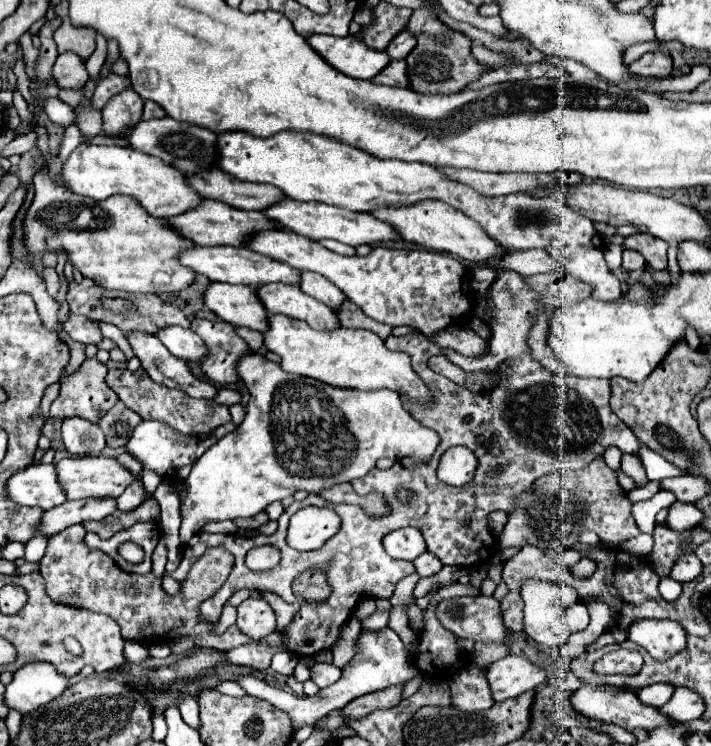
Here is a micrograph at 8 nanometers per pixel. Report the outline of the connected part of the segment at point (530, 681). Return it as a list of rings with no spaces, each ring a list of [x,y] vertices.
[[[512,654],[494,662],[488,668],[486,678],[490,682],[492,696],[496,702],[520,696],[548,680],[544,668],[536,666],[524,656],[512,656]]]

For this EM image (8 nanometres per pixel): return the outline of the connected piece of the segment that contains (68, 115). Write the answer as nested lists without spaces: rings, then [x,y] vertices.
[[[46,98],[46,100],[42,100],[42,104],[44,104],[44,112],[48,114],[48,118],[50,118],[52,122],[58,122],[58,124],[64,126],[64,128],[68,128],[70,124],[74,124],[74,120],[72,120],[74,108],[72,108],[72,106],[64,104],[64,102],[58,100],[58,98]]]

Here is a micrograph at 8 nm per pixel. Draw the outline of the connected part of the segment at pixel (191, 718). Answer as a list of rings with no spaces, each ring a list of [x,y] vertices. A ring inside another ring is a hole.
[[[186,692],[180,696],[180,704],[178,704],[178,710],[182,714],[182,720],[194,728],[194,730],[200,730],[200,716],[198,716],[198,702],[194,698],[190,698]]]

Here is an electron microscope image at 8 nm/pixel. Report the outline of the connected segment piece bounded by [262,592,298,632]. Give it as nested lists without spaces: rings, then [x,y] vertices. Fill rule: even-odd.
[[[262,592],[262,598],[272,606],[276,620],[278,620],[278,632],[294,618],[294,614],[298,612],[298,604],[286,604],[284,600],[280,600],[276,594],[272,592]]]

